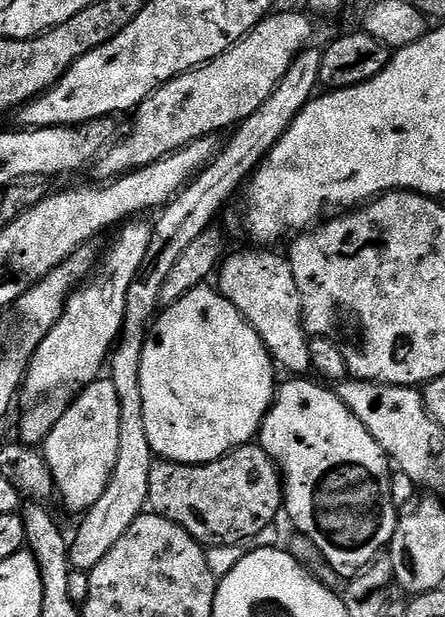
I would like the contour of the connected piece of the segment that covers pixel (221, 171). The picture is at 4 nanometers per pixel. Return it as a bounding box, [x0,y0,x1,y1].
[68,47,321,571]

